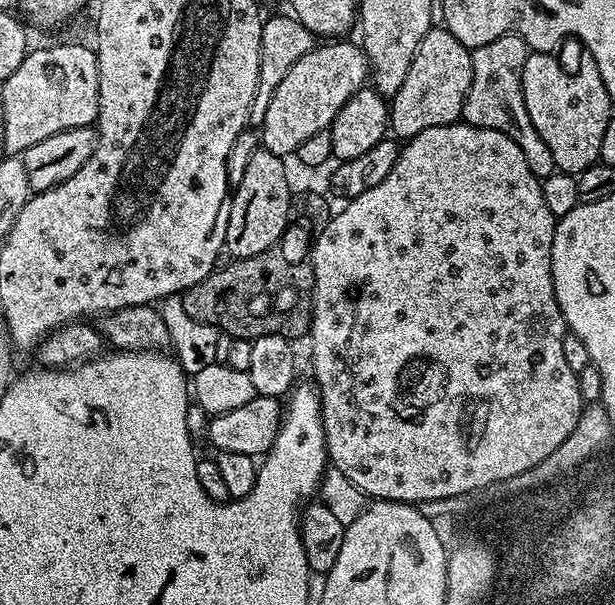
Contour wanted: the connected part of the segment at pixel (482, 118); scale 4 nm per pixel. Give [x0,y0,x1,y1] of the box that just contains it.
[463,35,558,180]

